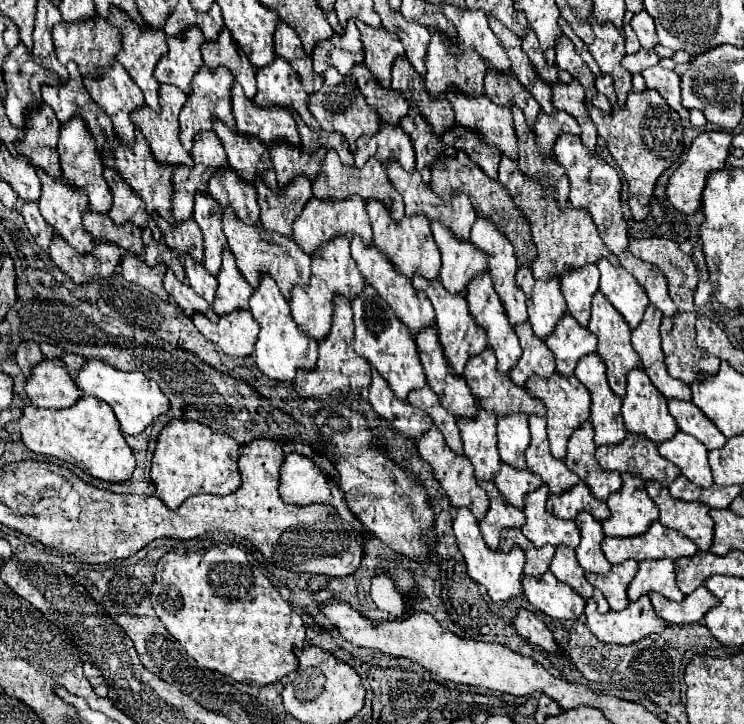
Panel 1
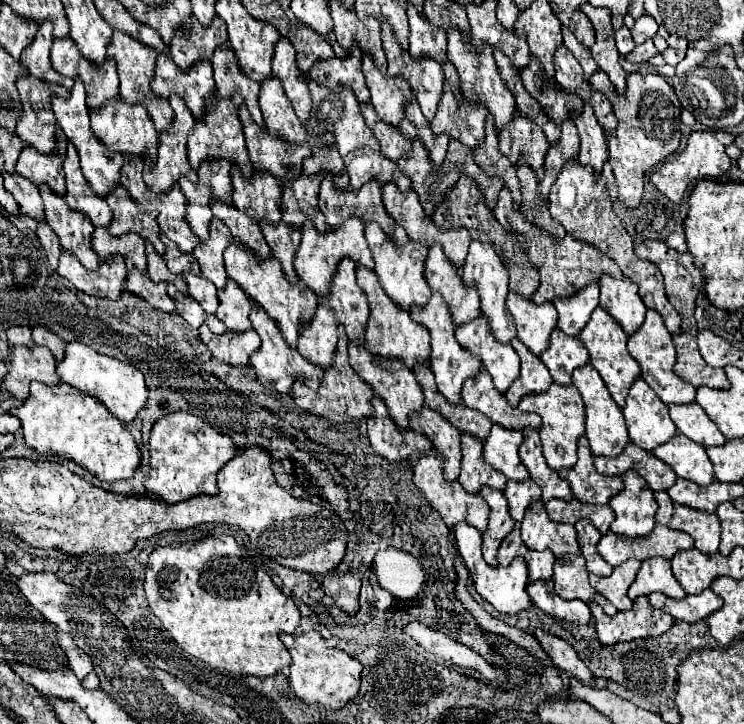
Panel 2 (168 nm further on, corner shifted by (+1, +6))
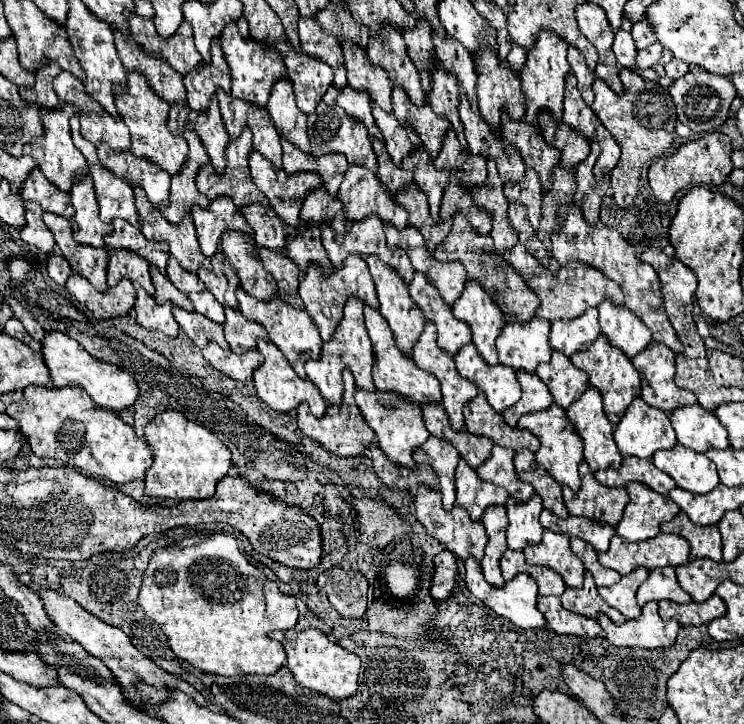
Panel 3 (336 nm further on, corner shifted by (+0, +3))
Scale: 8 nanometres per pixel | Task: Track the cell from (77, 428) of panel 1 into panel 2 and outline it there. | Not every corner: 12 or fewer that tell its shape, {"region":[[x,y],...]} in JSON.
{"region":[[37,382],[25,442],[99,480],[131,478],[133,436],[107,406],[69,384]]}

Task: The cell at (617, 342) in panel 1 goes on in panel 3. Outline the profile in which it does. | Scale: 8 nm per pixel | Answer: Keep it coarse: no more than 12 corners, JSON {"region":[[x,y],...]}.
{"region":[[604,337],[570,357],[602,395],[618,425],[640,397],[640,373]]}

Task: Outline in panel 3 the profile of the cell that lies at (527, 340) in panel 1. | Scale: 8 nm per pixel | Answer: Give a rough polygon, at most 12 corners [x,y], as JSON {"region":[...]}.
{"region":[[516,373],[522,397],[502,413],[512,427],[522,415],[546,411],[552,395],[534,373]]}

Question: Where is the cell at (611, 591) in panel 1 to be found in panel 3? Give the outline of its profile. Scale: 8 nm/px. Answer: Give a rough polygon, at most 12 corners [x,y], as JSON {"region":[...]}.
{"region":[[648,569],[598,589],[610,607],[636,619],[642,607],[636,591],[648,579]]}

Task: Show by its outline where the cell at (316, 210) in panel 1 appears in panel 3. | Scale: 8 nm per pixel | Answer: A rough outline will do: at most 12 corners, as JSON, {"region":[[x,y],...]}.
{"region":[[348,257],[328,277],[308,269],[300,299],[330,341],[354,297],[378,309],[362,257]]}

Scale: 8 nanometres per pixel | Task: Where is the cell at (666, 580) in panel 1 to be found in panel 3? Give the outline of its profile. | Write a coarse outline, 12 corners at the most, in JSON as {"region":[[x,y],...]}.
{"region":[[674,567],[652,569],[640,585],[640,607],[648,601],[692,601],[678,585]]}

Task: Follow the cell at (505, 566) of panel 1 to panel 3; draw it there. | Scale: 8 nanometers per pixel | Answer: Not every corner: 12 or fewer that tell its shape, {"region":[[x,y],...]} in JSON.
{"region":[[480,565],[466,567],[466,585],[496,615],[522,629],[544,629],[538,585],[520,573],[500,589]]}

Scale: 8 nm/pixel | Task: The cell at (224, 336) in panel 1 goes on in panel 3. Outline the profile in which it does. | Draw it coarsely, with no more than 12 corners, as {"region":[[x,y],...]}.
{"region":[[218,345],[202,353],[220,373],[242,383],[262,365],[256,349],[238,355]]}

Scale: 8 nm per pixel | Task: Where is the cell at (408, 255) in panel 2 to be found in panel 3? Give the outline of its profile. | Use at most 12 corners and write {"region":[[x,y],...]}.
{"region":[[366,257],[380,315],[410,355],[426,325],[396,271]]}

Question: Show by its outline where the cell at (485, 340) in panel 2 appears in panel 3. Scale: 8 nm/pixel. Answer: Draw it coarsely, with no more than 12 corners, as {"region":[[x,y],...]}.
{"region":[[466,345],[456,369],[482,391],[496,413],[520,399],[516,371],[484,365]]}

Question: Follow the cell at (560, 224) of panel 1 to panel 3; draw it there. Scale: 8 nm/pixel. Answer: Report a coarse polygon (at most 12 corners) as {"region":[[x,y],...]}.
{"region":[[526,249],[504,253],[538,295],[538,317],[576,319],[624,295],[598,269],[570,261],[554,277]]}

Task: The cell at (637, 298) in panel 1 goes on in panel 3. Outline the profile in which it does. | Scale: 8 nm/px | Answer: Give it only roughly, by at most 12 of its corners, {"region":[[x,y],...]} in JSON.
{"region":[[598,305],[600,333],[628,359],[652,337],[628,309]]}

